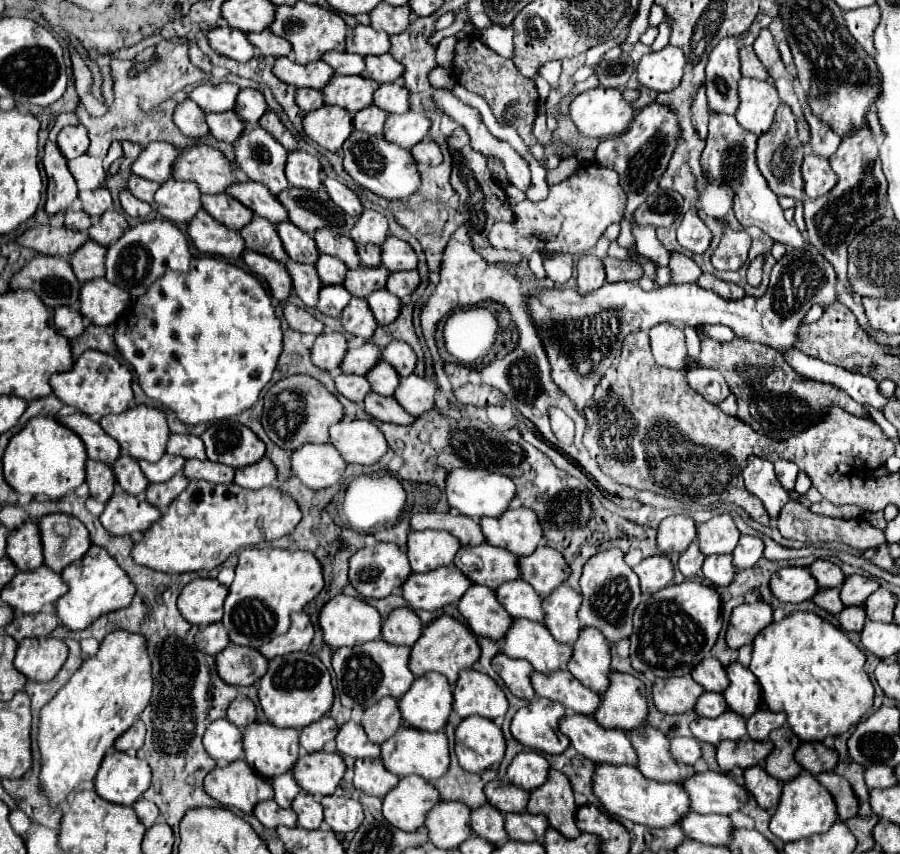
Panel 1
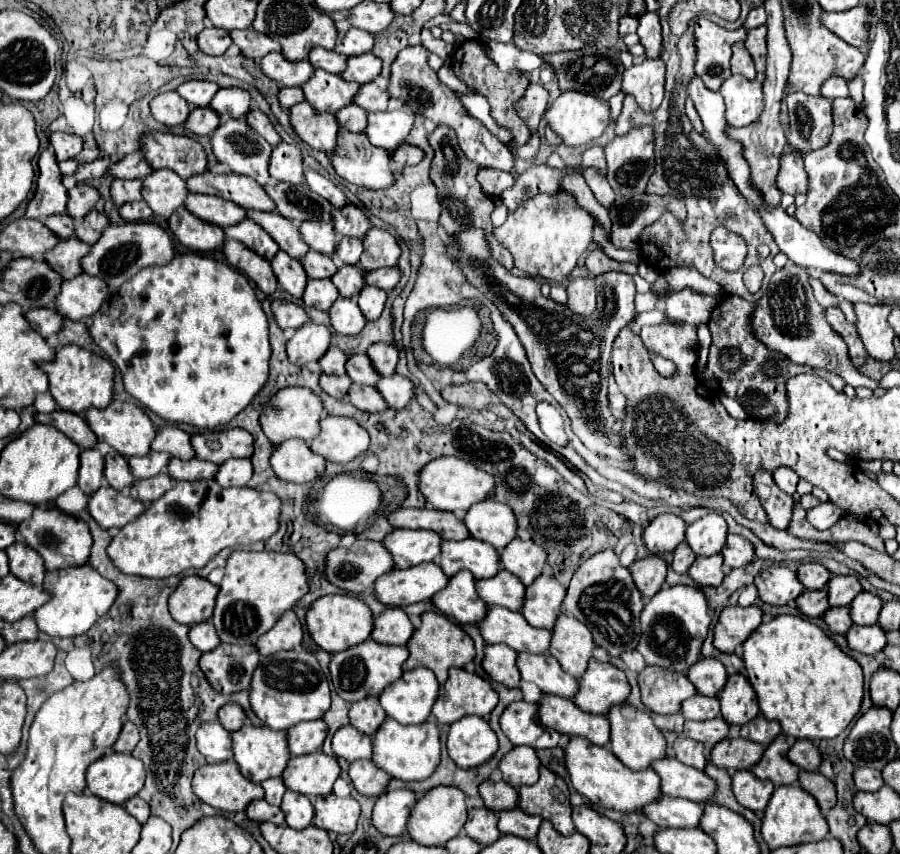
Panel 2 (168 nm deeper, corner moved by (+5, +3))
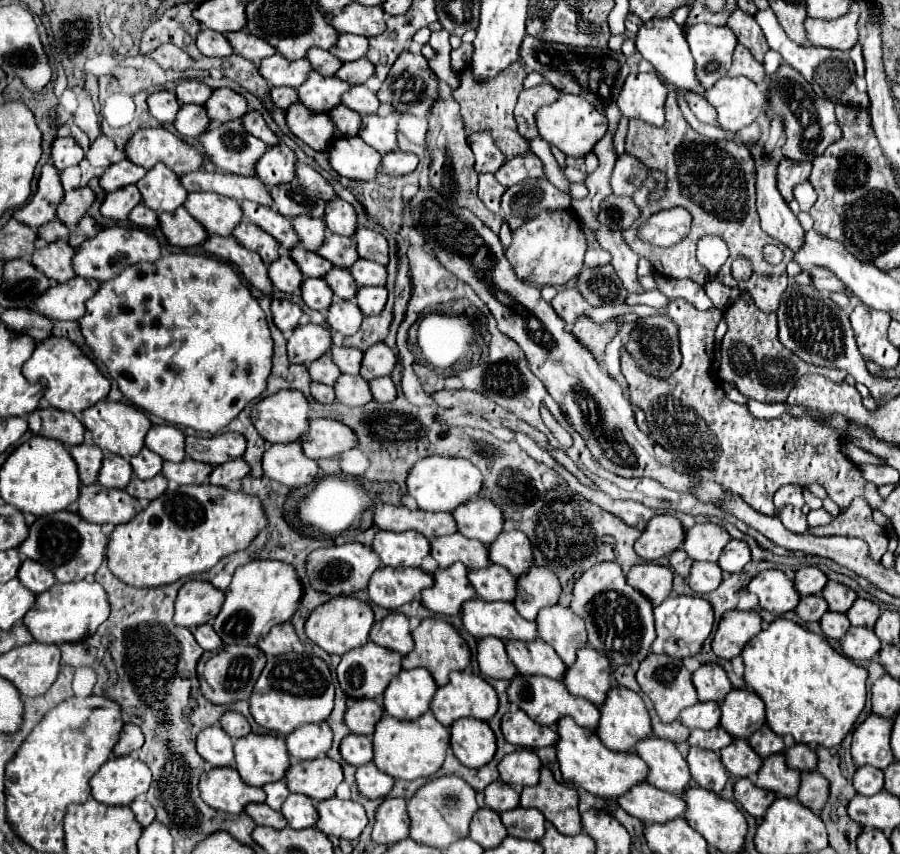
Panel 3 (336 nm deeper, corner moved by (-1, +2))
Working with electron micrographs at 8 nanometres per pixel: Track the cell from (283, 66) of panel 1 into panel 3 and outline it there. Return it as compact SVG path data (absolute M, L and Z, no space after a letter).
M280 53L266 57L258 69L258 73L266 81L270 81L272 87L286 85L286 87L294 87L294 89L298 89L298 85L302 85L306 81L310 71L312 71L310 61L306 61L306 59L288 61L284 57L280 57Z

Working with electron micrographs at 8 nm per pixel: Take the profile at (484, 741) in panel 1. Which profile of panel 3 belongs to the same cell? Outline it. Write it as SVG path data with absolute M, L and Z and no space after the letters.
M458 719L450 727L450 745L458 761L470 769L486 765L496 753L496 737L486 721Z

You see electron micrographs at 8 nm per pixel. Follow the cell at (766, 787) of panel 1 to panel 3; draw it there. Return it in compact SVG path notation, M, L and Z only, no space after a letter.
M738 779L734 785L734 799L754 819L762 819L762 815L766 813L770 803L776 799L776 795L772 791L758 789L750 779Z

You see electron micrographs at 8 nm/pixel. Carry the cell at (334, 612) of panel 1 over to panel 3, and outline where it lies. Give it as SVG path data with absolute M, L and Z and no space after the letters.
M332 597L328 603L316 607L310 613L310 617L304 625L304 631L306 631L308 639L312 643L316 643L320 649L324 649L326 653L344 655L350 649L366 645L372 623L374 623L374 613L368 603L354 599L354 597Z

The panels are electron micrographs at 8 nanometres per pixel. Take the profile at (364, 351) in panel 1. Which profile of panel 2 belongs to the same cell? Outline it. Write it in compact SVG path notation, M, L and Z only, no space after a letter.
M332 346L324 356L322 360L318 362L322 366L322 370L326 374L336 374L336 376L342 376L346 374L346 362L348 362L348 354L342 352L340 348Z

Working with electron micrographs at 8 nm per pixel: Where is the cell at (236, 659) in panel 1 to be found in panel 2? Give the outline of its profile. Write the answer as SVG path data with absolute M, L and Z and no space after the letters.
M220 644L216 650L202 654L200 668L214 690L232 694L250 688L252 674L260 662L258 658L260 654L256 646Z

